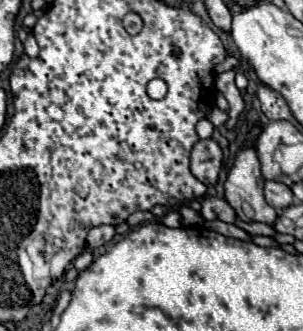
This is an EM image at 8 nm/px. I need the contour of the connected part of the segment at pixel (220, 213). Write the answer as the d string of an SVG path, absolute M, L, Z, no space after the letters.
M206 197L202 201L202 217L206 221L220 219L224 223L234 223L238 219L236 213L234 213L234 209L224 199L218 199L218 197Z

